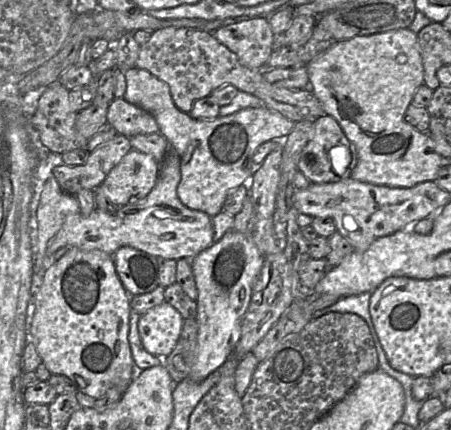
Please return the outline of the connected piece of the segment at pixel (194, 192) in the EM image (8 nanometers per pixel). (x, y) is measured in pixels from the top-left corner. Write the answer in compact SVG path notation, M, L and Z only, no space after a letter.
M131 68L124 72L126 91L123 98L149 112L159 126L159 133L167 140L180 158L180 181L177 186L177 196L186 207L205 212L210 217L217 215L222 208L227 195L238 186L247 184L256 167L252 162L255 150L269 140L283 141L292 131L295 123L285 118L279 112L271 111L265 106L245 108L227 116L217 116L214 119L194 119L189 113L180 111L174 104L169 86L151 74L149 71Z

